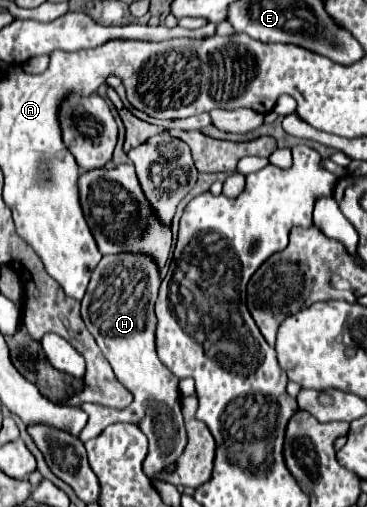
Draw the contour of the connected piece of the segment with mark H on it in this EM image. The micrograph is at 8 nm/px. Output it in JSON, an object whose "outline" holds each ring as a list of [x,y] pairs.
{"outline":[[[107,255],[91,273],[87,293],[81,301],[81,317],[87,329],[91,331],[109,365],[113,367],[117,381],[131,391],[133,403],[121,411],[107,409],[96,403],[83,403],[81,407],[89,415],[89,423],[79,433],[79,439],[83,443],[87,439],[93,439],[111,423],[125,422],[137,425],[149,439],[149,453],[143,463],[145,473],[153,473],[155,469],[167,467],[183,453],[187,445],[177,387],[179,379],[171,375],[171,371],[167,371],[167,367],[159,361],[155,351],[157,319],[153,305],[157,301],[159,283],[159,267],[155,267],[155,261],[147,259],[147,255]]]}

